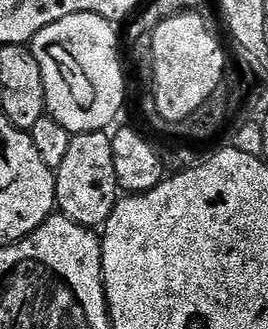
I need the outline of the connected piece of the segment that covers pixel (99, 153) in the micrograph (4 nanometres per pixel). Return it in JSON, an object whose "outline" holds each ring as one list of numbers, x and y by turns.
{"outline":[[104,131,77,133,70,143,66,160,56,174,56,207,74,223,89,227,103,227,122,196,118,175,114,175,114,147,112,138]]}

